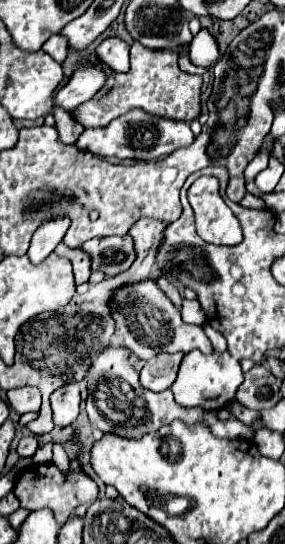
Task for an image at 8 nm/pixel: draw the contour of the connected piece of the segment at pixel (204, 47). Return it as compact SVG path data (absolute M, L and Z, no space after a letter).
M203 28L191 42L191 62L195 62L195 66L213 66L219 58L219 48L217 48L217 42L215 38Z

